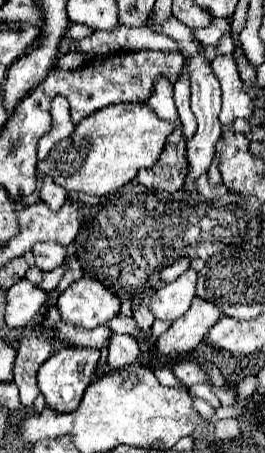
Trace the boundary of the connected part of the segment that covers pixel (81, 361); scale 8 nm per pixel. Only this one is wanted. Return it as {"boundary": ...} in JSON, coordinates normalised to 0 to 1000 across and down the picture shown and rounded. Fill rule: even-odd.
{"boundary":[[[219,764],[189,790],[143,817],[143,852],[174,879],[174,892],[219,909],[279,909],[309,883],[325,852],[347,843],[377,777],[302,764]]]}

